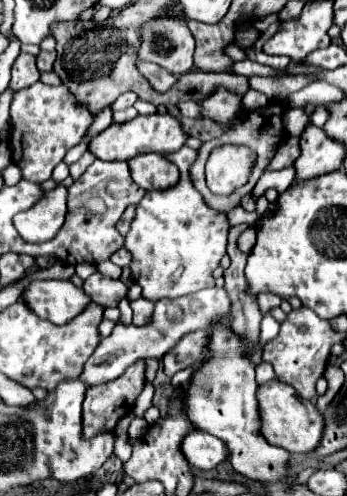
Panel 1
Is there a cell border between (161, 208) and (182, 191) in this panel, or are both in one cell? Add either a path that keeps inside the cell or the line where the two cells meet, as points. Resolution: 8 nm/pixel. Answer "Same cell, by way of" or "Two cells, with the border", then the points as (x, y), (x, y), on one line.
Same cell, by way of (172, 199)

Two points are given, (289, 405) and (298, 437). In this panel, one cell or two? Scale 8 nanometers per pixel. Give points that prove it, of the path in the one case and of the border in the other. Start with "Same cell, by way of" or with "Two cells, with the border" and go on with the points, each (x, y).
Same cell, by way of (297, 421)

